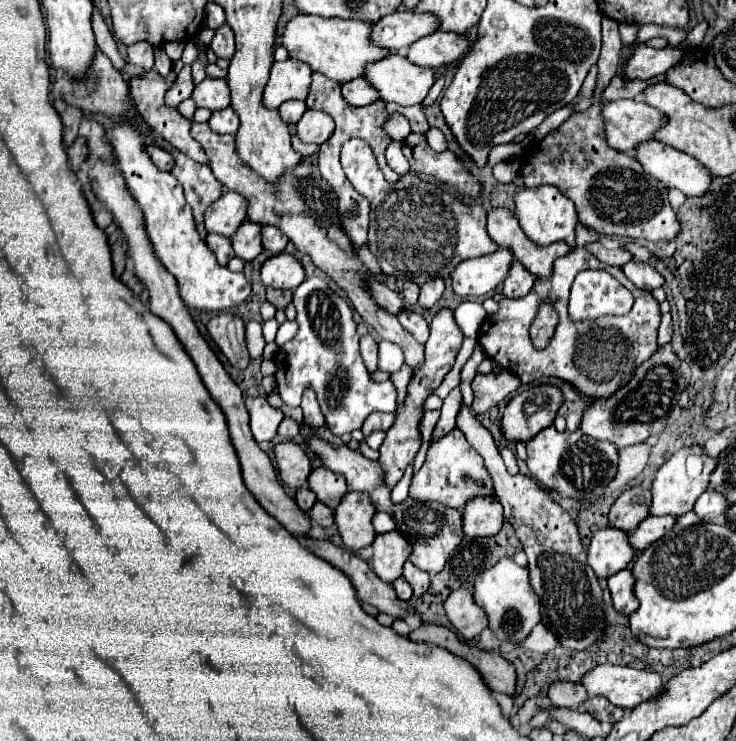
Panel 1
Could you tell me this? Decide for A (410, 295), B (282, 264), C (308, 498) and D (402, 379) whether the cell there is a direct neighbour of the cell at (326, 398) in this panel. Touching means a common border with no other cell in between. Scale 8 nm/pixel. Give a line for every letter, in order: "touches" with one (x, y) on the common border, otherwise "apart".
A: apart
B: touches (299, 284)
C: apart
D: touches (396, 391)

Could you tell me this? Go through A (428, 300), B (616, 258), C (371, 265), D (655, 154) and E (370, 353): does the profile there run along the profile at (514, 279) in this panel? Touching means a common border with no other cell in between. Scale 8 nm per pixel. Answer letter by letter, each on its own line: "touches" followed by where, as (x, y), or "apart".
A: apart
B: apart
C: apart
D: apart
E: apart

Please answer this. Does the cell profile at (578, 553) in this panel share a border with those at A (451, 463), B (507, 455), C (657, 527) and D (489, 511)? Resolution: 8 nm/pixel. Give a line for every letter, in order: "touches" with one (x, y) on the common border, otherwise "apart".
A: touches (479, 455)
B: touches (503, 461)
C: apart
D: touches (501, 505)

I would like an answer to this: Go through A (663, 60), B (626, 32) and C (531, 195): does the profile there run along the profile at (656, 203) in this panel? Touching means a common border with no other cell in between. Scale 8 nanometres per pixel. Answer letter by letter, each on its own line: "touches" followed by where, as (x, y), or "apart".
A: touches (618, 65)
B: touches (621, 39)
C: touches (559, 191)

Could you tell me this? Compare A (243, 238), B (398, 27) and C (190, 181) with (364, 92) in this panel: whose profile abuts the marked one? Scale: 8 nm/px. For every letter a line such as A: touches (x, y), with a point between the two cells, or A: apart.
A: apart
B: apart
C: apart

